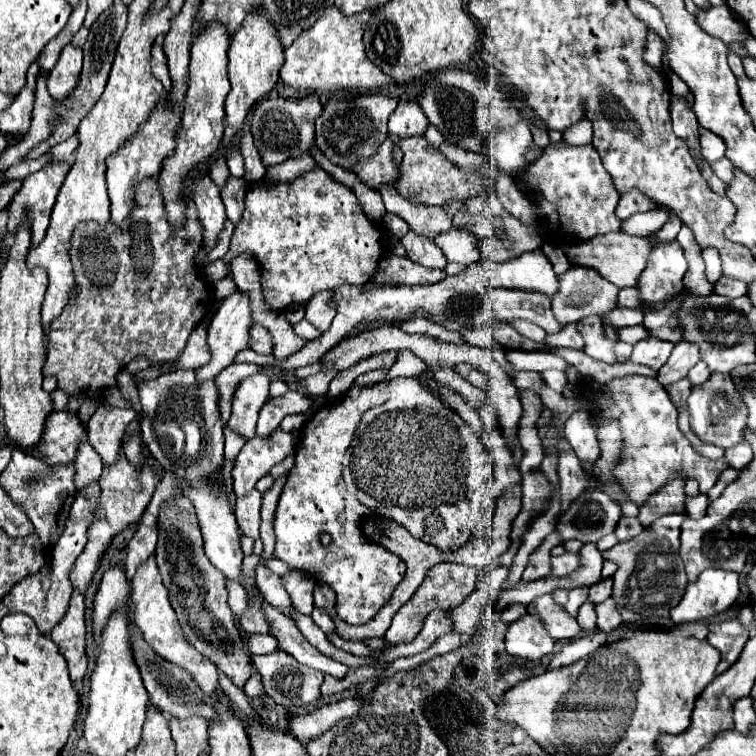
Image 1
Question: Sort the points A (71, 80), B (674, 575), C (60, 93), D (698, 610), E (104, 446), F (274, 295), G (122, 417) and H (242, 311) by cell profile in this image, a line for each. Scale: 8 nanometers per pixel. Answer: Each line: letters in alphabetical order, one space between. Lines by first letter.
A C
B
D
E G
F
H

